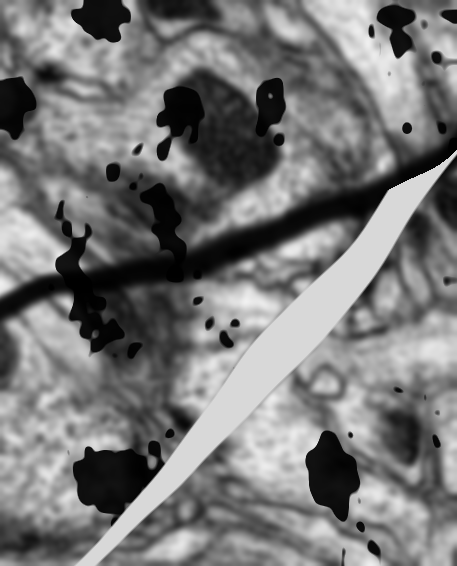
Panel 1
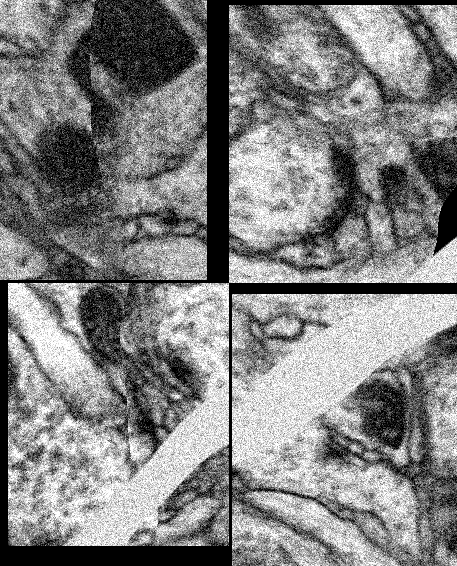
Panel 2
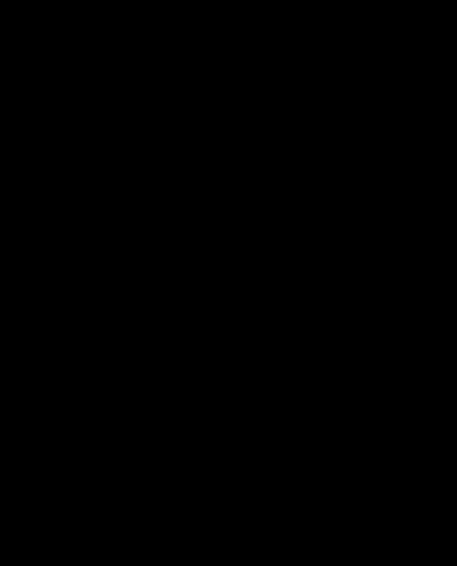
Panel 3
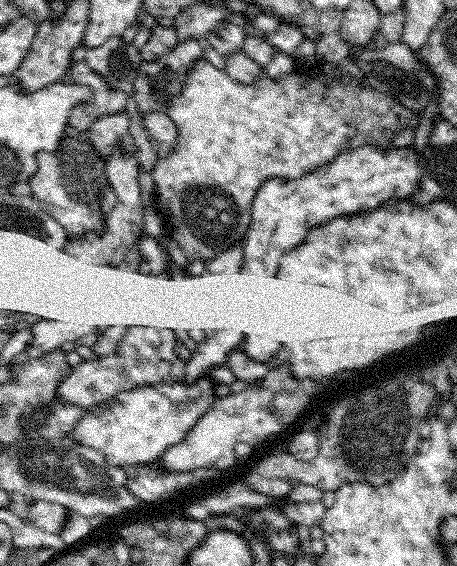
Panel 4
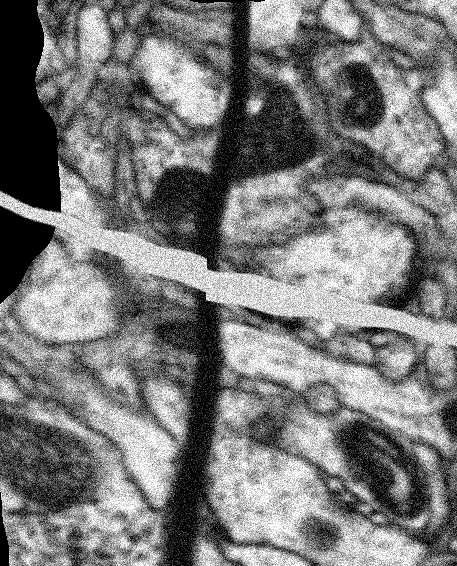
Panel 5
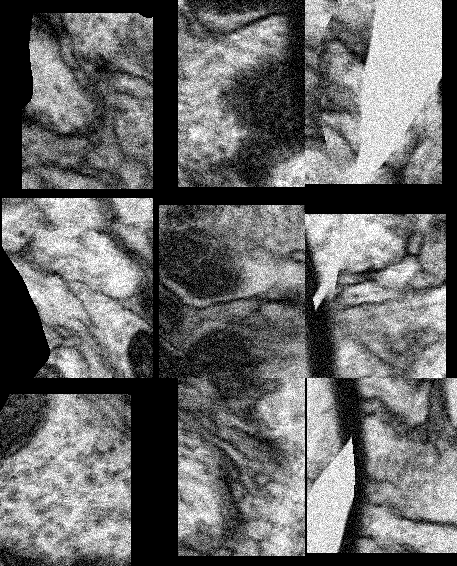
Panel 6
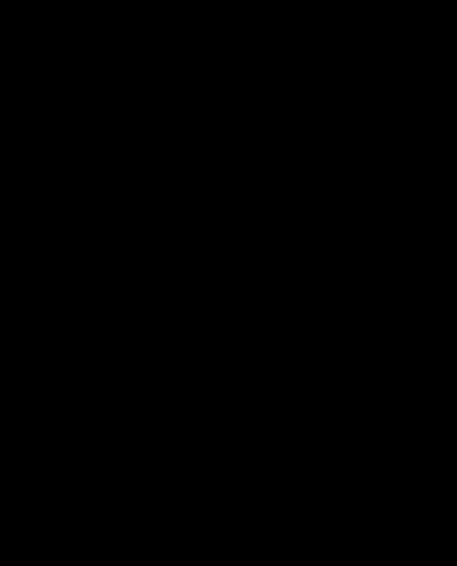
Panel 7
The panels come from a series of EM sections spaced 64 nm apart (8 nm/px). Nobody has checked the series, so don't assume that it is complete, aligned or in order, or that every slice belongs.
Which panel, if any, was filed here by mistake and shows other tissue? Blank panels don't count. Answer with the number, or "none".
4

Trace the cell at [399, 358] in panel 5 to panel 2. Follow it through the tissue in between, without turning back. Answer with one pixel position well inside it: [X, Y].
[353, 239]

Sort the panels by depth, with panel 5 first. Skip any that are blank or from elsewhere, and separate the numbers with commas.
5, 2, 1, 6

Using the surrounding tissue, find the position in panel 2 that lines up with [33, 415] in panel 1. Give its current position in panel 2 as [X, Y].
[31, 429]

